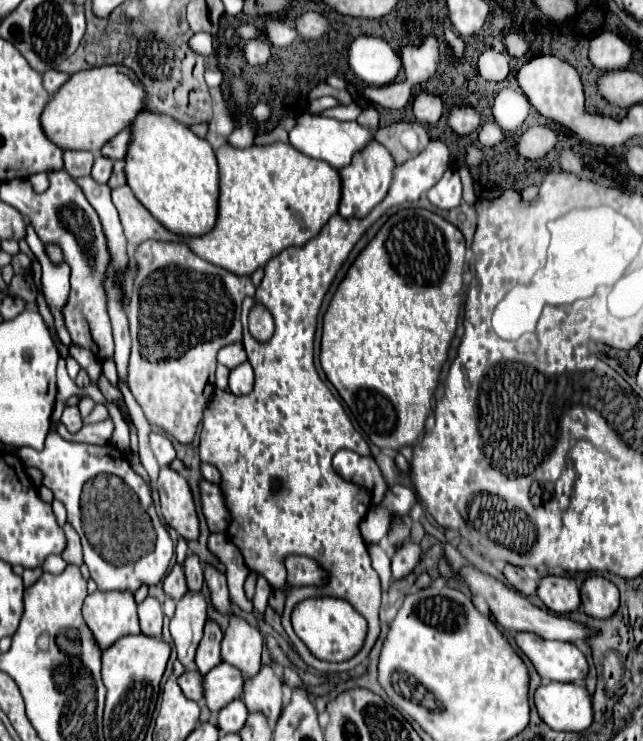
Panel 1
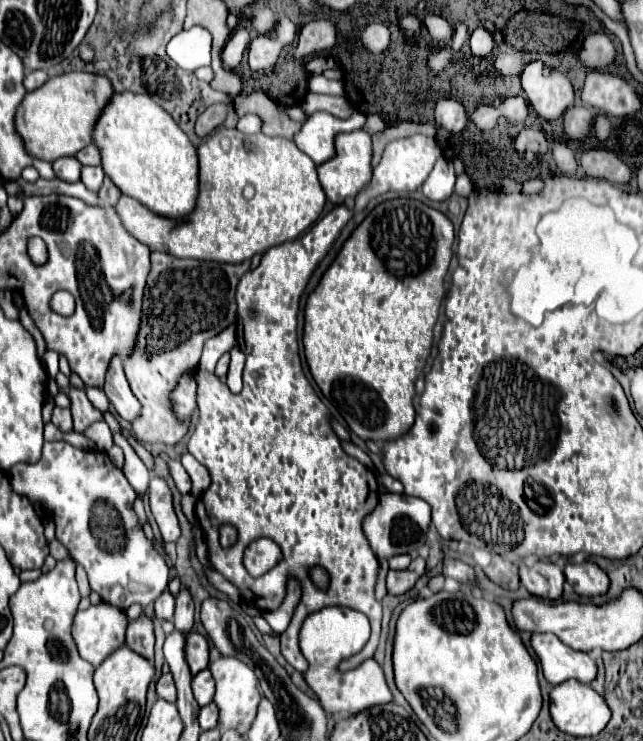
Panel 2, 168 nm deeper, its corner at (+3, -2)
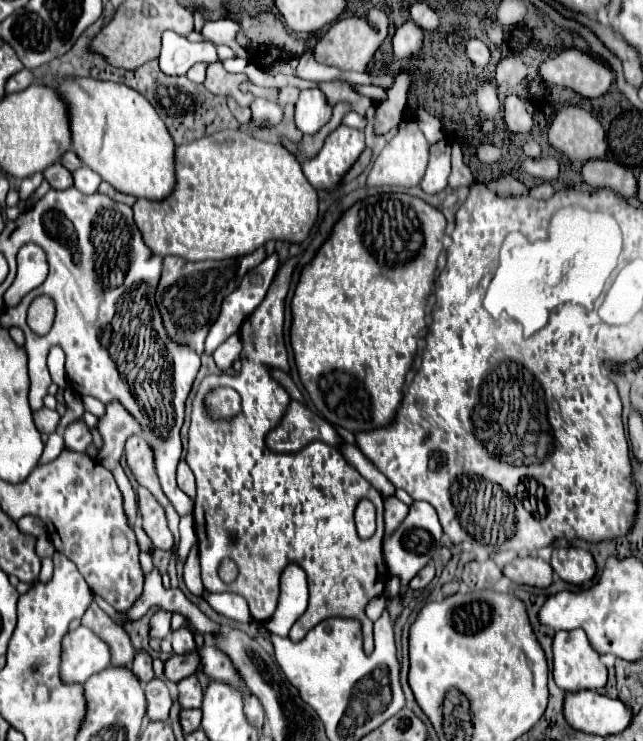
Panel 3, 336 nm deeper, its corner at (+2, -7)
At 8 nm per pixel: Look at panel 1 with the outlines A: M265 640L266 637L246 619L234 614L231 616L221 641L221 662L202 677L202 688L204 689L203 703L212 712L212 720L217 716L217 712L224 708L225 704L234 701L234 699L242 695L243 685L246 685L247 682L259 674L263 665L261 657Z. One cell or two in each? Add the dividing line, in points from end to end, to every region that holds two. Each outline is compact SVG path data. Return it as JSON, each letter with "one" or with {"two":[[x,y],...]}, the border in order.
{"A":{"two":[[221,662],[226,662],[240,673],[242,685]]}}

